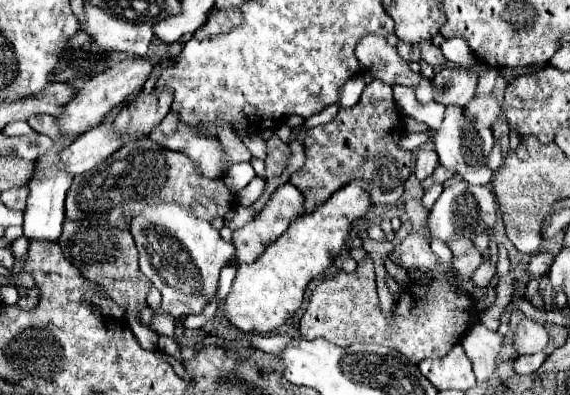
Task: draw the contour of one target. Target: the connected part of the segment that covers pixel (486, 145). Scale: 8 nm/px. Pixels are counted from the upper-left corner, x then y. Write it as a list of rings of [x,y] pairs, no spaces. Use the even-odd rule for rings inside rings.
[[[449,105],[445,109],[441,127],[433,131],[433,143],[435,143],[435,153],[439,155],[439,163],[445,165],[447,169],[457,171],[465,181],[475,185],[487,185],[491,181],[493,171],[487,167],[487,157],[493,149],[493,133],[483,125],[479,125],[479,131],[477,131],[475,117],[467,115],[463,107]]]

